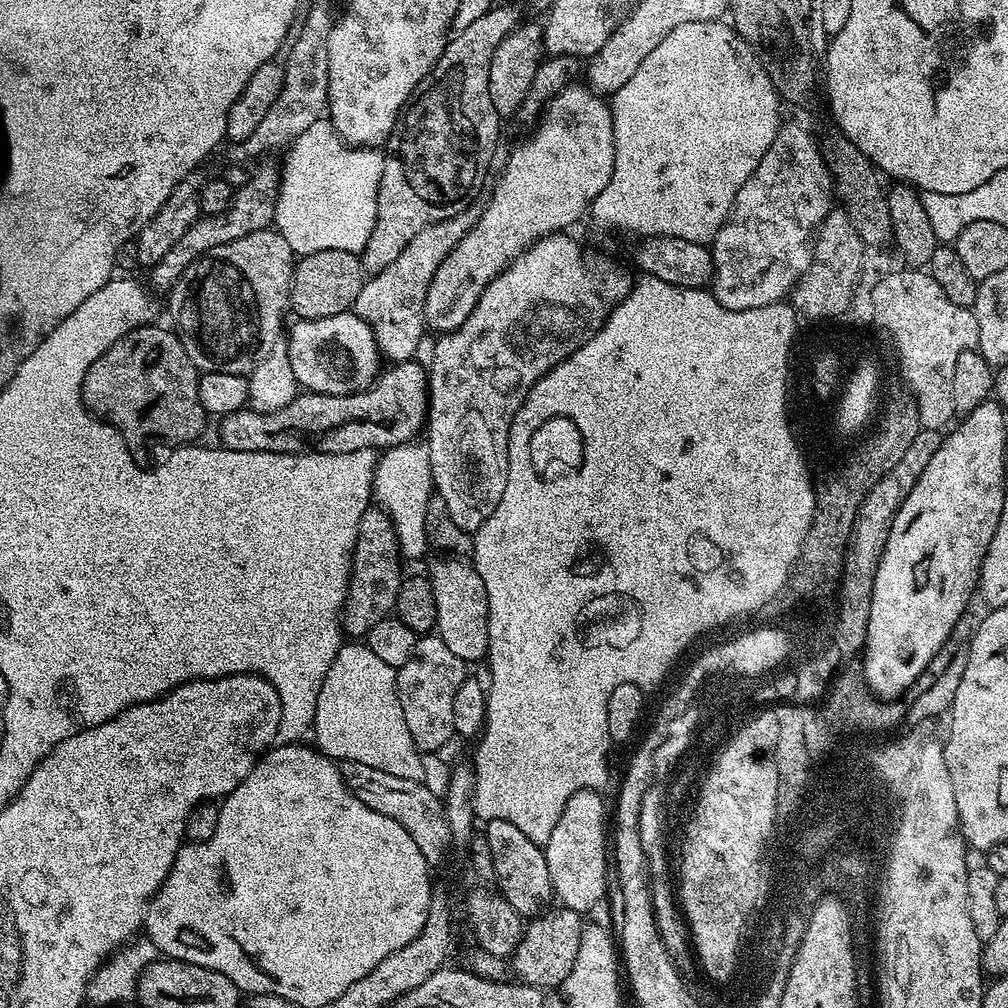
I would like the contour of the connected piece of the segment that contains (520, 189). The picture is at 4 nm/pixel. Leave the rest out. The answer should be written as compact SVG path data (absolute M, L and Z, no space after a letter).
M583 83L569 84L549 104L544 105L544 111L531 132L532 136L509 154L504 164L504 173L497 178L492 188L492 197L488 205L483 205L476 225L464 235L462 242L458 242L442 266L438 266L430 282L424 318L427 327L431 331L433 328L436 334L447 334L462 326L462 322L470 318L478 298L482 298L490 281L506 265L511 264L515 256L522 255L534 241L563 233L571 224L578 223L586 216L592 201L598 198L598 194L602 194L602 190L606 190L610 174L614 174L614 126L609 101Z

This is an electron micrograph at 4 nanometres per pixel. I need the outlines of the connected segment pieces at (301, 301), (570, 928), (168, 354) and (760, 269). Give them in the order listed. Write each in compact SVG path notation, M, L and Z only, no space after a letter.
M318 250L309 256L301 256L292 272L290 308L302 320L330 318L334 314L349 311L355 305L362 290L366 273L359 255L346 250Z
M563 906L555 907L549 907L533 915L525 923L522 938L517 942L516 951L510 957L512 972L516 975L513 977L530 985L531 988L548 990L551 984L559 985L568 977L574 966L574 958L578 958L578 946L582 938L582 930L586 927L585 921L581 913Z
M141 326L127 332L106 354L98 357L84 379L84 399L91 411L123 434L133 454L139 453L140 436L144 436L144 444L152 452L158 451L160 444L169 444L172 450L195 445L204 427L210 423L210 417L202 406L202 398L198 396L202 373L194 366L190 354L186 354L183 340L173 329L171 332L168 328L152 327Z
M804 110L795 112L798 113L781 123L762 161L739 188L731 214L710 241L714 262L710 291L715 300L728 310L741 312L781 303L812 263L813 236L833 209L834 185L818 136L816 140L814 128Z

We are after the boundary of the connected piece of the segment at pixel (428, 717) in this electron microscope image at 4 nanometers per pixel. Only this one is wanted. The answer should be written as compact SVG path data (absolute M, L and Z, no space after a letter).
M424 634L416 641L409 660L396 674L396 693L401 703L407 729L414 746L421 754L436 752L454 736L454 694L466 678L466 661L447 648L446 642L435 634Z

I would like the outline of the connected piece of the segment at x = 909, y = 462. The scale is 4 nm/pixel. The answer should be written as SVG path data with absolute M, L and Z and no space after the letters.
M929 428L917 430L901 460L872 486L861 504L854 524L854 534L844 555L844 568L836 590L838 604L836 641L842 646L844 659L857 657L864 647L866 626L869 625L870 598L873 597L874 574L885 548L889 528L906 495L910 494L914 483L926 468L926 463L930 462L934 451L941 445L943 437L941 431Z

